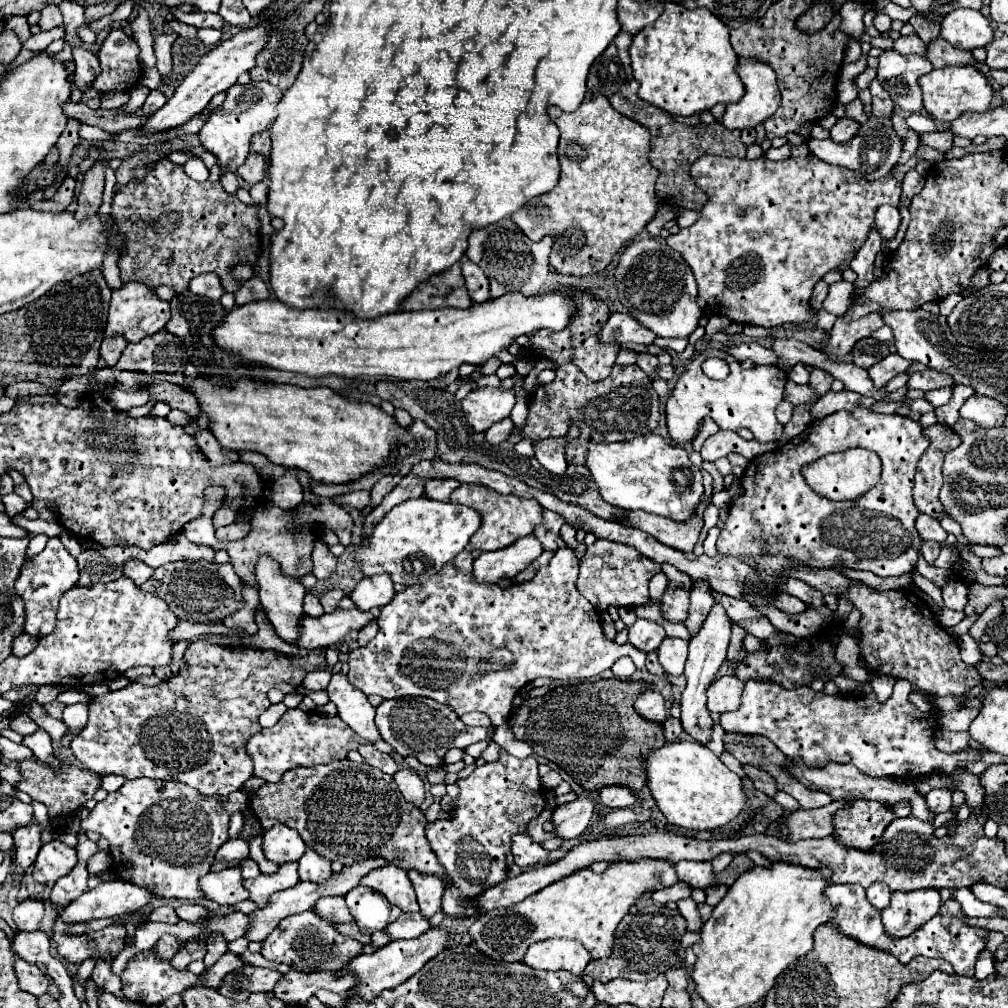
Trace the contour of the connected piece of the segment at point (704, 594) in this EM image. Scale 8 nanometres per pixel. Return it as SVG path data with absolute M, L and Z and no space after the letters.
M696 582L690 594L688 618L684 622L690 636L696 636L696 632L700 630L700 624L704 624L712 606L714 606L714 598L710 596L710 586L706 582Z

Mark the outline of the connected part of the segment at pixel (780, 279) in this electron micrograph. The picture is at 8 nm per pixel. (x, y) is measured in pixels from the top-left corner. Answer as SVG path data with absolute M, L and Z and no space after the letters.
M812 154L786 158L782 162L772 162L764 156L758 160L702 156L692 164L690 176L692 182L706 192L708 200L690 228L668 236L666 242L688 262L698 282L698 296L714 308L714 314L722 314L732 322L764 328L794 324L816 330L818 320L812 320L814 312L810 306L816 282L822 280L826 272L840 270L844 262L854 258L874 224L876 208L882 204L898 206L902 192L900 182L892 174L868 182L856 172L826 164Z

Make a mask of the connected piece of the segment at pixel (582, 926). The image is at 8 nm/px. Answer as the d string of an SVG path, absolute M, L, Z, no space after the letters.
M638 860L638 862L612 862L606 872L594 874L590 868L566 876L542 892L536 892L514 904L512 908L496 908L480 914L468 928L474 946L496 962L520 962L530 944L546 938L574 938L584 944L594 960L612 952L614 932L618 922L630 906L646 892L666 888L678 882L674 866L666 860Z

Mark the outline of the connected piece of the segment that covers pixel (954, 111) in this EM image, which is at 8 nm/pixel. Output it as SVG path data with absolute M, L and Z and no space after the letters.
M946 66L942 70L932 70L930 74L920 78L920 88L926 112L942 122L952 122L966 110L986 112L992 102L992 88L976 66Z

